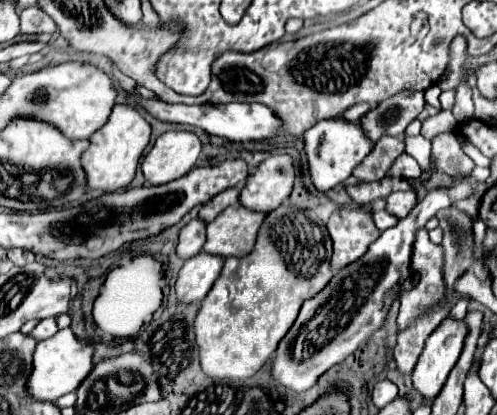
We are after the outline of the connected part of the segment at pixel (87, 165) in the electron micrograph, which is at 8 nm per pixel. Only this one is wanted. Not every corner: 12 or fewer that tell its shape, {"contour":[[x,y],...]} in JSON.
{"contour":[[114,105],[82,155],[88,189],[126,189],[152,127]]}

